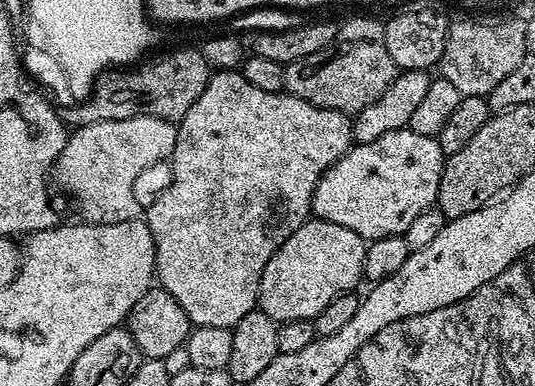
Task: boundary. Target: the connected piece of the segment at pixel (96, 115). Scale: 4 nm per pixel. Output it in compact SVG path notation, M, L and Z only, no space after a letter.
M200 49L193 50L173 50L170 54L162 56L158 62L149 62L146 66L138 65L136 68L109 68L101 73L90 91L88 97L80 99L76 104L68 107L63 121L66 127L76 128L78 126L90 126L96 122L106 122L107 120L127 120L140 114L165 118L174 124L180 122L183 116L187 116L187 108L203 96L203 88L207 88L211 67Z

